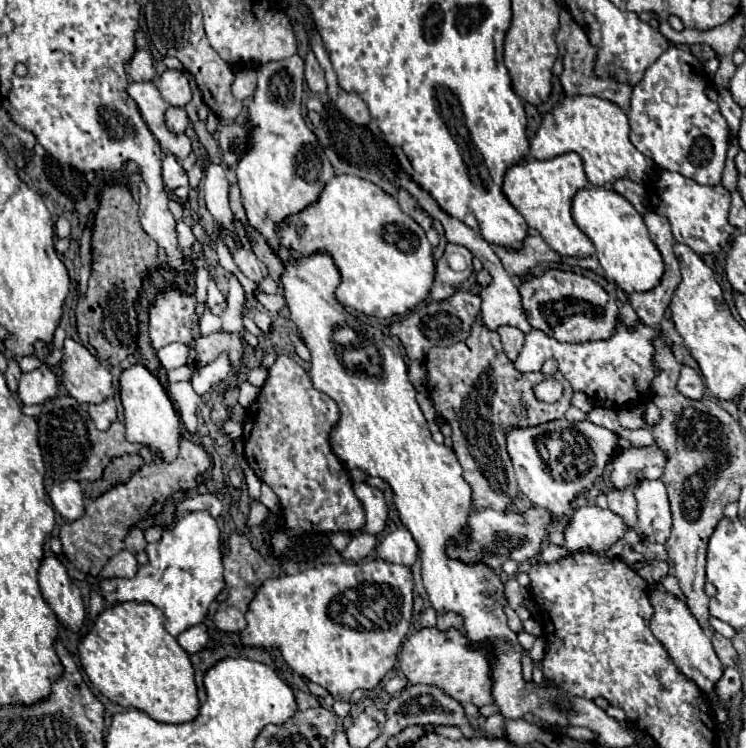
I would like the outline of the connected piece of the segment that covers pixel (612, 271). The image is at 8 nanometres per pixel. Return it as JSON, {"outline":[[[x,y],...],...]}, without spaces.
{"outline":[[[588,186],[574,196],[572,216],[578,228],[592,240],[600,266],[604,268],[606,280],[614,282],[628,294],[648,292],[660,284],[660,278],[664,274],[662,256],[656,244],[650,240],[642,216],[624,196],[614,190]]]}

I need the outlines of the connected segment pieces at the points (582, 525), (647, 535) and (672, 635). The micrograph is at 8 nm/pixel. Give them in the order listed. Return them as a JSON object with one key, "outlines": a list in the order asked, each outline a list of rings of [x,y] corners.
{"outlines":[[[[586,504],[580,506],[564,536],[566,536],[566,548],[570,552],[584,552],[584,550],[594,550],[594,552],[604,552],[608,550],[614,542],[618,542],[624,532],[626,524],[622,516],[614,514],[610,508],[598,508],[596,504]]],[[[642,480],[636,490],[638,524],[634,530],[646,542],[664,544],[670,536],[672,516],[666,488],[660,480]]],[[[650,588],[650,594],[648,594],[652,606],[654,606],[654,614],[650,618],[650,628],[652,628],[652,634],[666,646],[668,654],[672,656],[672,660],[676,662],[676,666],[680,668],[680,672],[684,672],[684,676],[688,676],[690,680],[694,680],[698,684],[698,688],[708,696],[712,708],[714,708],[714,714],[716,714],[716,722],[722,730],[728,730],[726,726],[726,718],[728,718],[728,712],[726,708],[722,706],[714,706],[714,698],[712,698],[712,688],[714,684],[720,680],[722,676],[722,664],[712,648],[712,642],[708,638],[708,634],[702,630],[702,626],[698,624],[698,620],[692,616],[688,604],[676,596],[672,596],[670,592],[662,590],[662,588]]]]}

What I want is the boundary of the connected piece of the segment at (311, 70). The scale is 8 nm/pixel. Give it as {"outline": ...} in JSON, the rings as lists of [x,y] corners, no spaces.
{"outline":[[[308,52],[306,56],[306,84],[312,92],[320,94],[327,91],[326,80],[324,80],[324,70],[320,68],[314,52]]]}

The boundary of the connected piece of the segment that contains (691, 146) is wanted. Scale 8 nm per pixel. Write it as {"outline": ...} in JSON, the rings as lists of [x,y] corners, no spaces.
{"outline":[[[670,46],[644,74],[644,78],[632,88],[632,108],[630,108],[630,140],[632,144],[648,158],[652,158],[660,168],[670,172],[680,172],[682,176],[696,180],[698,184],[720,184],[730,130],[720,114],[720,108],[714,100],[708,98],[710,82],[704,76],[702,62],[686,48]]]}

